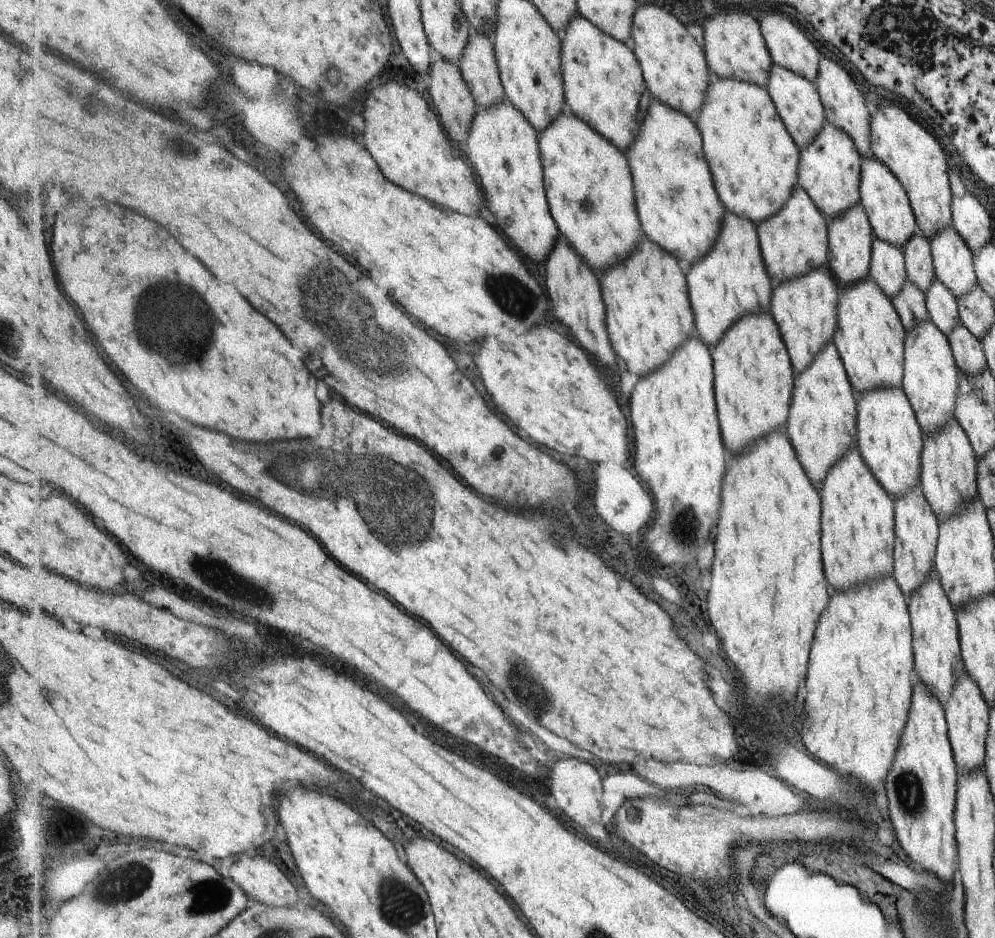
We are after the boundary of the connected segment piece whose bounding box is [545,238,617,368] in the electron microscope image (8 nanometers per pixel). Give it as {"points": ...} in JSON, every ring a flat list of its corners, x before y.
{"points":[[562,238,556,243,557,248,546,260,546,281,549,296,557,308,559,320,573,332,573,336,603,364,617,368,617,356,614,345,609,342,607,324,605,324,605,302,602,294,600,275,587,264,587,261,570,245,567,238]]}

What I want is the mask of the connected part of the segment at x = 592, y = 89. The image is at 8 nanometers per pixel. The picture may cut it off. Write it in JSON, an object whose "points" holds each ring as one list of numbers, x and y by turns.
{"points":[[577,16,561,37,568,111,606,136,617,148,628,151,637,140,653,101,638,56,623,41,609,36,583,16]]}

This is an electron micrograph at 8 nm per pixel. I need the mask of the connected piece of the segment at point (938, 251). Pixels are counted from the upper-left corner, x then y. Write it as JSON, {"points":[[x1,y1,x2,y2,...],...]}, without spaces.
{"points":[[950,226,928,238,935,277,957,298,975,288,974,258,966,241]]}

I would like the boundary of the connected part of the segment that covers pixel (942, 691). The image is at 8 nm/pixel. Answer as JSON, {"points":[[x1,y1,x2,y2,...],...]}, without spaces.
{"points":[[935,572,927,576,927,582,921,584,917,592,911,592,908,603,911,604,911,628,914,634,915,676,927,685,945,710,954,687,961,679,963,664,961,664,959,646,957,646,957,624,953,618,953,608]]}

